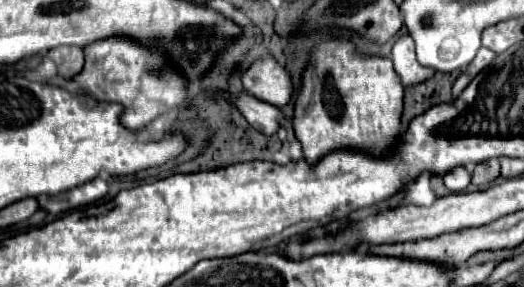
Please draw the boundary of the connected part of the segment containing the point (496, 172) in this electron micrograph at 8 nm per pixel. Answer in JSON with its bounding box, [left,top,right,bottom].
[472,159,500,189]

